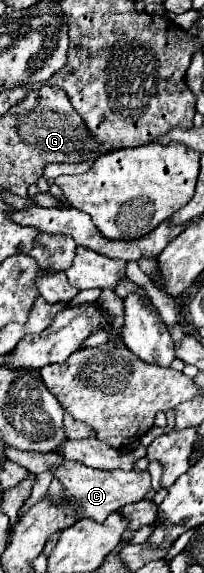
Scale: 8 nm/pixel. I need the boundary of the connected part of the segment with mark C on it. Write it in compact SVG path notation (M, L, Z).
M65 460L59 466L51 466L53 476L63 484L65 490L65 500L83 516L91 518L95 522L103 522L111 512L117 512L125 504L139 502L147 490L151 488L151 476L149 472L105 472L105 470L95 470L89 468L81 462L71 462Z

